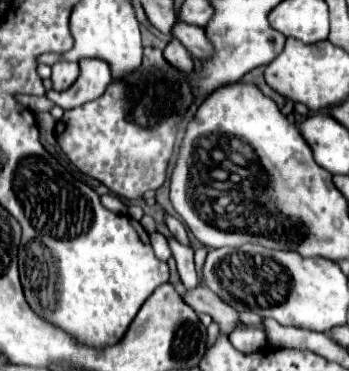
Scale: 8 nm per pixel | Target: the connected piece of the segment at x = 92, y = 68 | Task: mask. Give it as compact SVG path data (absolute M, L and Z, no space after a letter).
M82 58L78 80L68 90L64 92L48 90L46 96L56 106L68 110L68 108L76 108L76 106L82 106L84 102L98 98L100 94L104 94L110 82L112 82L112 72L110 72L108 62L100 58Z

